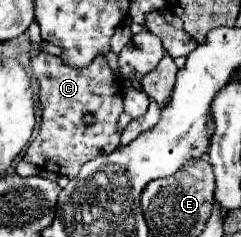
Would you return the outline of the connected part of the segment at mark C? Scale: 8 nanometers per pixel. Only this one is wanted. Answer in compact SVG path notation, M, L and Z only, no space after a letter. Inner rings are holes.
M42 52L32 58L32 72L40 82L42 128L26 148L22 160L72 180L78 176L82 164L96 156L110 154L120 146L118 116L124 112L122 84L108 66L106 56L96 56L88 68L68 68L60 56ZM86 114L94 116L92 124L84 122Z

